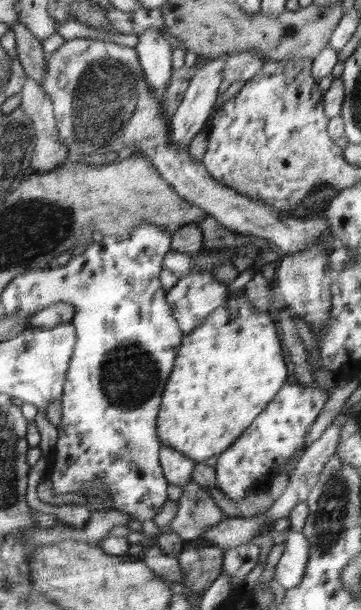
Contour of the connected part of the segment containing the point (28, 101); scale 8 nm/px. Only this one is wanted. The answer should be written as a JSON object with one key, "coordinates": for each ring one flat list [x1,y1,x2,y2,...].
{"coordinates":[[26,77,20,91,20,105,36,128,36,143,30,166,36,172,49,172,68,160,68,148,58,139,57,121,52,100,34,79]]}

